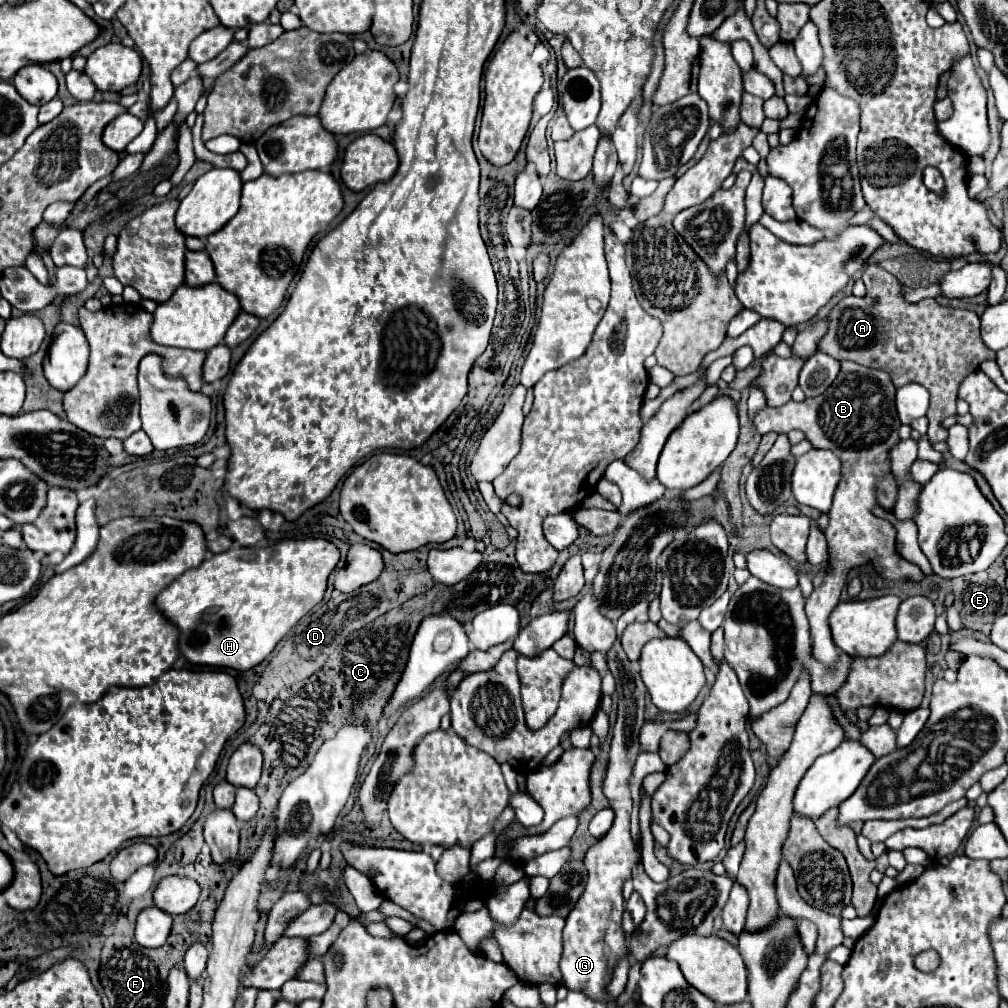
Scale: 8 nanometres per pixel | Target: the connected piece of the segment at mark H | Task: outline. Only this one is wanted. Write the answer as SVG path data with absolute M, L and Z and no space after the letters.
M323 537L305 539L281 539L267 547L231 547L225 553L211 555L199 567L189 569L185 575L175 579L165 593L157 597L157 607L161 613L179 625L181 655L195 665L231 667L237 671L247 671L259 665L275 645L289 633L293 625L299 623L317 603L321 603L329 573L339 563L339 549Z

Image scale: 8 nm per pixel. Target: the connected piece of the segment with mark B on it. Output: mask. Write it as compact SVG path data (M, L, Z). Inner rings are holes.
M841 361L841 371L839 371L837 379L831 383L831 387L823 395L817 395L813 399L805 399L805 401L799 401L799 403L791 399L791 401L787 401L781 407L761 409L755 415L753 423L755 423L755 427L757 427L757 431L761 435L769 433L769 431L789 433L791 429L799 429L799 431L805 433L805 437L811 441L813 447L817 447L817 449L831 449L833 453L837 453L837 457L843 463L843 469L841 469L843 475L841 475L839 487L835 491L833 507L829 511L829 525L825 529L825 535L827 535L827 541L829 541L829 555L831 555L829 563L831 563L831 571L829 571L825 583L819 589L815 589L813 595L805 603L807 619L809 619L809 625L811 625L813 657L819 663L823 663L827 667L833 667L839 661L839 649L835 647L833 637L831 637L829 615L833 613L833 609L839 603L839 595L843 591L845 577L847 577L849 569L853 569L857 565L863 565L867 561L873 561L875 571L881 573L887 579L903 579L903 577L907 577L907 579L913 579L913 581L921 581L921 577L923 577L921 569L915 563L909 563L907 559L903 559L895 551L895 533L897 531L895 531L893 523L889 519L879 519L877 515L873 515L873 509L879 507L879 501L877 501L877 483L891 473L891 457L889 457L889 453L901 441L899 439L901 421L899 421L897 409L895 409L895 385L893 385L891 377L885 371L869 369L869 367L857 365L853 361Z

